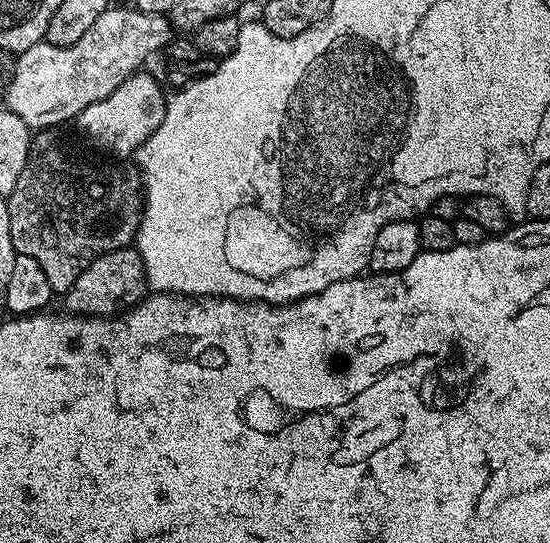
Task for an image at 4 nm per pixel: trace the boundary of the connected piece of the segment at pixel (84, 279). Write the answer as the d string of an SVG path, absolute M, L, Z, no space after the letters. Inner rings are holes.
M132 246L120 247L103 253L79 273L75 285L63 297L64 310L75 315L112 317L128 308L137 306L146 294L145 266L139 253Z

